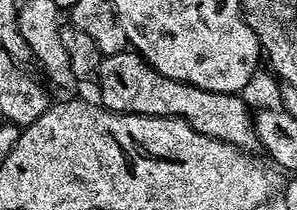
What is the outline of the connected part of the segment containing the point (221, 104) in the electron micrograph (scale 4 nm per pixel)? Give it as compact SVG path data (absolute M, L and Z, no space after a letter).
M134 50L104 56L99 67L97 87L100 96L98 99L103 107L111 112L136 112L142 116L175 116L193 126L193 130L231 144L234 148L251 150L251 147L256 147L253 112L252 109L247 109L242 95L201 90L192 84L165 78Z

